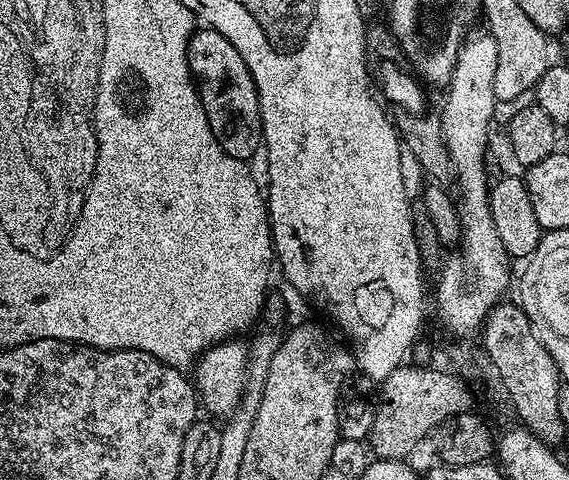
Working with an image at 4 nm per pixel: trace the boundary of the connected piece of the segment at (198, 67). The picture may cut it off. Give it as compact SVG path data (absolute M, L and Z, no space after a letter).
M199 26L189 38L187 65L221 150L238 160L250 161L251 155L260 151L263 142L263 119L257 86L249 74L249 66L245 66L245 58L237 54L233 42L229 42L225 34L217 34L217 30Z

